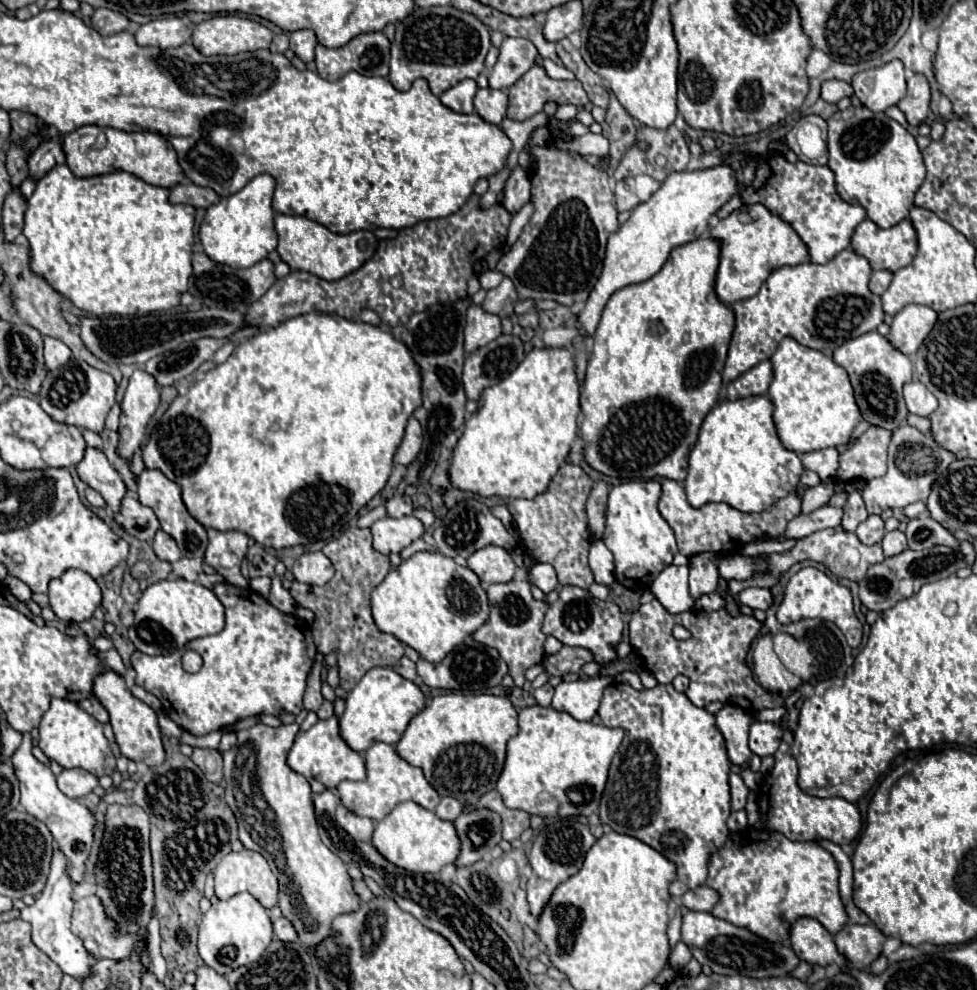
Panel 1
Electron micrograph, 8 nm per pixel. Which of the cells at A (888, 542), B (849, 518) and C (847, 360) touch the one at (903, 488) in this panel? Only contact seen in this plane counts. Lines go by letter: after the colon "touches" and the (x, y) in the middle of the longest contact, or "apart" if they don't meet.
A: apart
B: touches (864, 503)
C: touches (898, 427)

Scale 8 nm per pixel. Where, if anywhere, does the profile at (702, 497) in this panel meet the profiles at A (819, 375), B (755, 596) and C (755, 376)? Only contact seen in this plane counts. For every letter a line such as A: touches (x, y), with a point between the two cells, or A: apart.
A: touches (776, 427)
B: apart
C: touches (744, 396)

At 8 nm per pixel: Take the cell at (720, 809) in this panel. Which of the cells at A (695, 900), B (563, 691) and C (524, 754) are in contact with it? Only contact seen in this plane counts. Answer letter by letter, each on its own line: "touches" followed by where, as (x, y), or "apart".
A: touches (690, 889)
B: touches (602, 694)
C: touches (611, 760)

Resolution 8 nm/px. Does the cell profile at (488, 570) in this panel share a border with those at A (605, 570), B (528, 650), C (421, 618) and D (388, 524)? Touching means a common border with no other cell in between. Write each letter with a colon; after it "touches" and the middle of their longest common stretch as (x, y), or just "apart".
A: apart
B: touches (501, 582)
C: touches (476, 575)
D: apart

